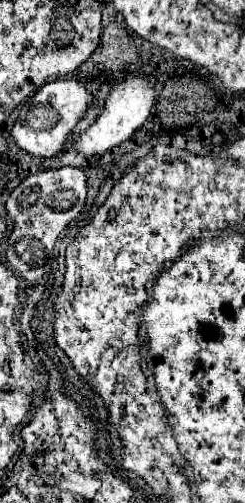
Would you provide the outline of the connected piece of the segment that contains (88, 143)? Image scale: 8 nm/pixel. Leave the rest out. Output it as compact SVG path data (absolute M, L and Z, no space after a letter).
M128 74L122 82L118 82L108 100L106 106L102 110L102 114L96 118L96 122L78 136L78 140L74 142L74 146L90 156L90 154L102 154L108 148L124 142L126 138L130 138L136 132L136 126L142 126L144 120L150 116L150 108L154 102L154 90L152 90L152 78L144 78L142 74Z

